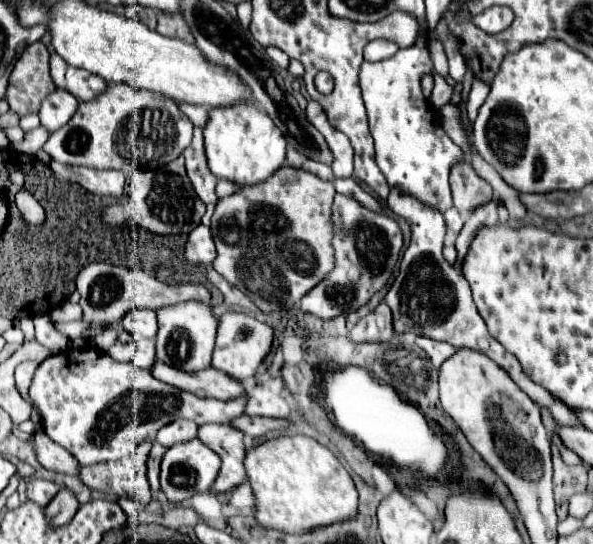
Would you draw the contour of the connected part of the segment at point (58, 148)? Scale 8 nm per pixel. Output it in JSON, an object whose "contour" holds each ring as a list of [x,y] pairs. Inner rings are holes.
{"contour":[[[111,84],[105,94],[89,104],[79,104],[73,118],[49,136],[43,150],[61,164],[89,166],[97,170],[143,172],[161,168],[183,154],[191,144],[193,124],[179,112],[171,98],[163,94]]]}

